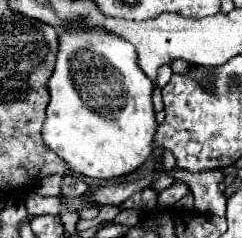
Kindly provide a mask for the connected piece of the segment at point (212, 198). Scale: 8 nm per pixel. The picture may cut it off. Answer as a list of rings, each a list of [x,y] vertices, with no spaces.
[[[181,169],[167,171],[171,177],[185,181],[191,187],[191,193],[195,197],[195,203],[199,203],[201,213],[211,213],[225,217],[225,195],[219,189],[219,183],[223,181],[221,171],[203,171],[203,173],[187,173]]]

